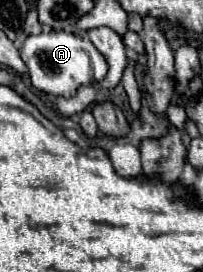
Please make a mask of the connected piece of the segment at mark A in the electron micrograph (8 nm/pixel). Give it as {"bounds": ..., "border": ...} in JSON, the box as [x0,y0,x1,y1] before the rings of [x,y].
{"bounds":[21,31,107,97],"border":[[[65,31],[27,35],[21,47],[21,59],[29,69],[31,83],[35,89],[61,97],[71,97],[75,95],[77,87],[97,83],[107,75],[107,61],[95,49],[95,45],[89,39]]]}

